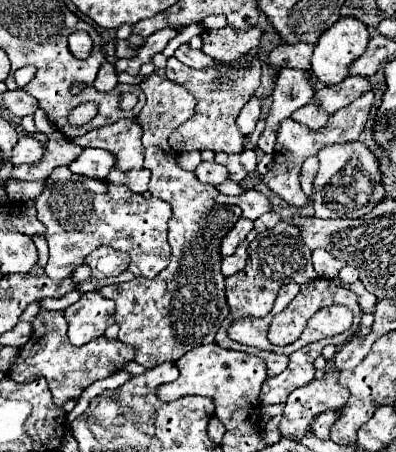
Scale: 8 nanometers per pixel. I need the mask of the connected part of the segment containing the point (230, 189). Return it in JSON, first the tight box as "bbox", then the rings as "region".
{"bbox":[216,179,242,196],"region":[[[230,179],[220,185],[217,185],[216,189],[218,189],[221,194],[229,196],[238,196],[242,193],[242,187],[240,187],[236,181],[232,181]]]}

